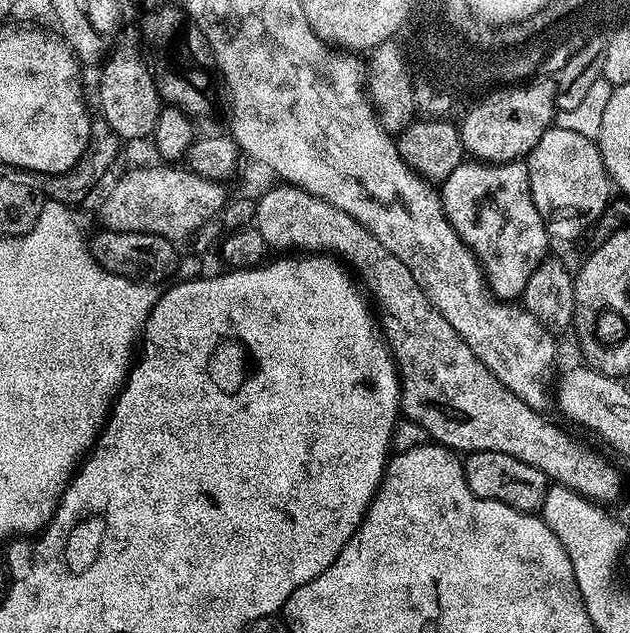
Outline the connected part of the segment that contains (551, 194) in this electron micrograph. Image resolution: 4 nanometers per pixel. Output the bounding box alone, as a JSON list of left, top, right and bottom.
[527,127,611,243]

